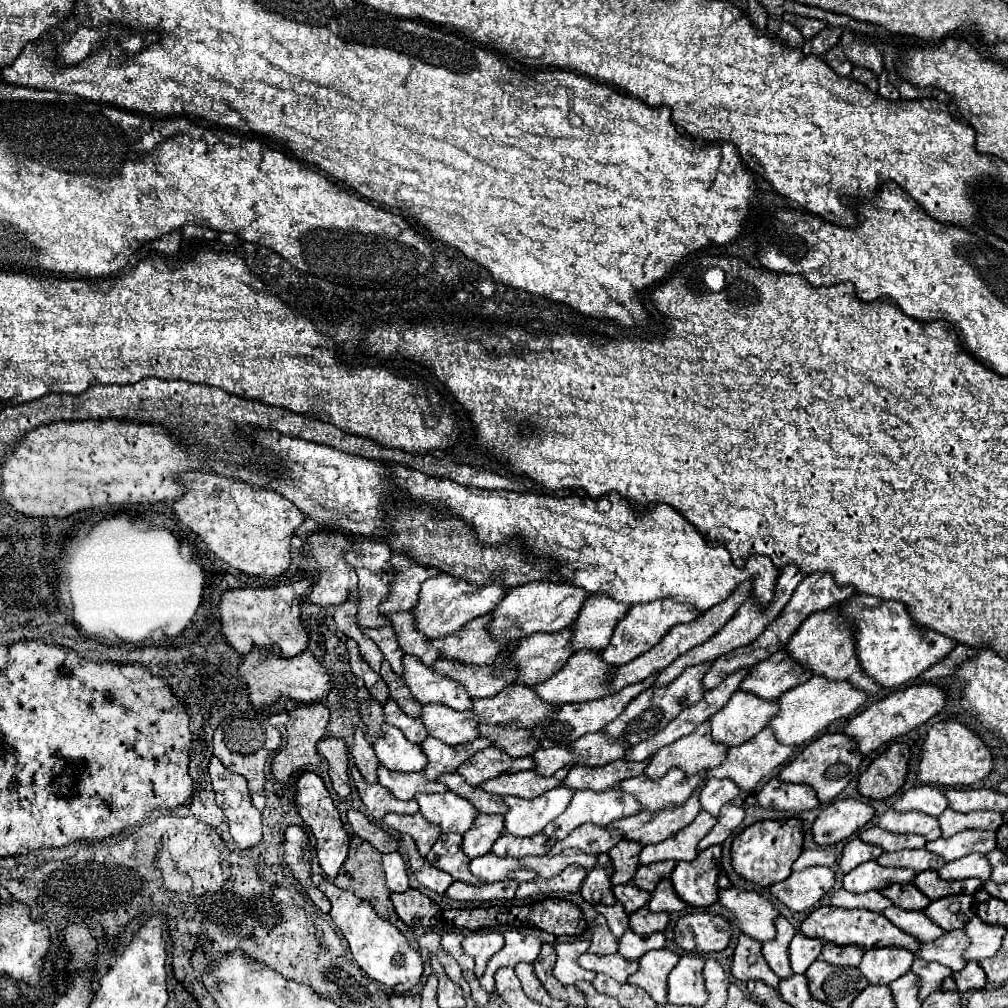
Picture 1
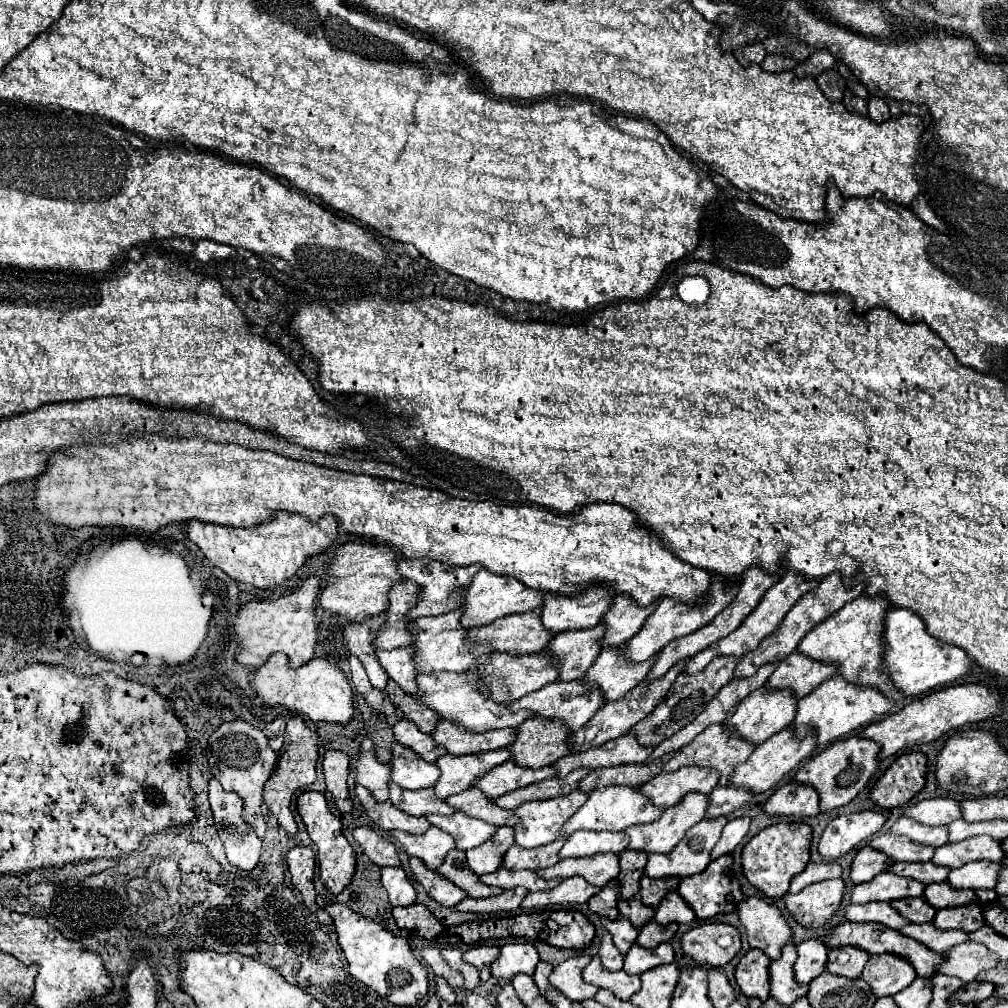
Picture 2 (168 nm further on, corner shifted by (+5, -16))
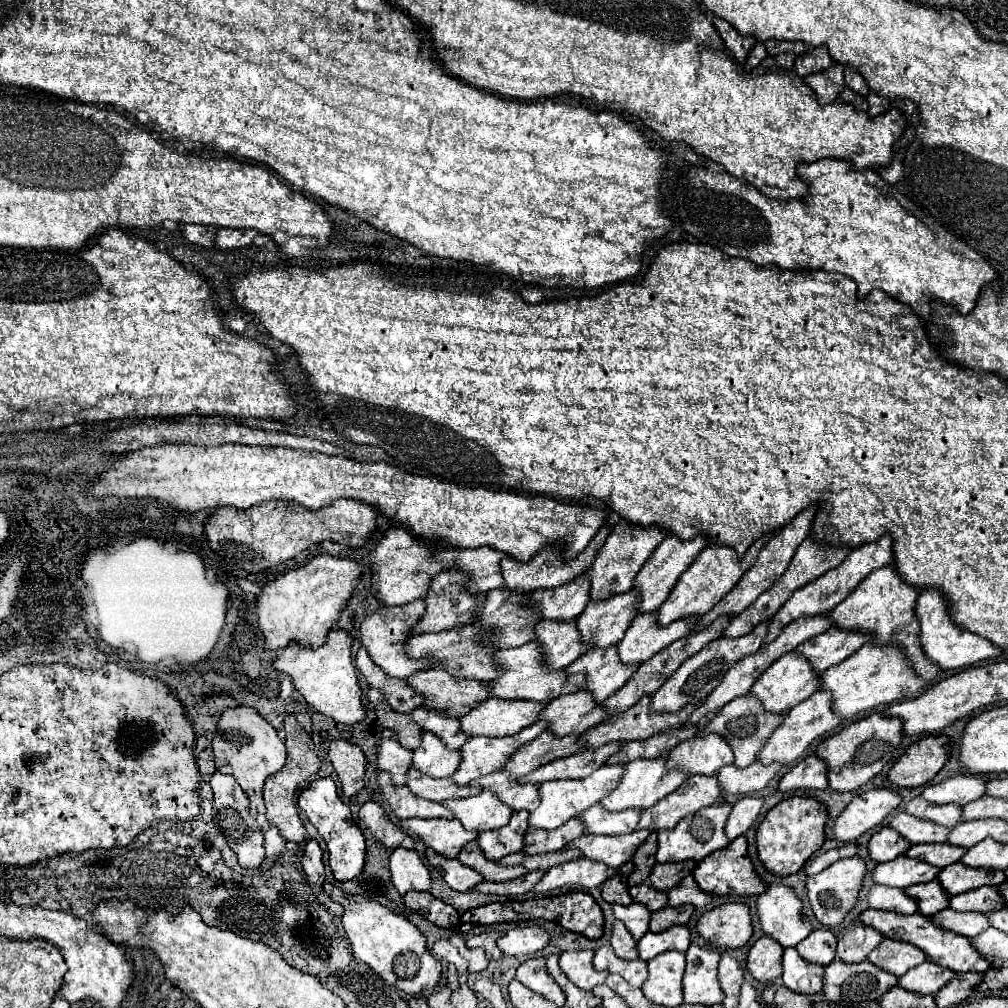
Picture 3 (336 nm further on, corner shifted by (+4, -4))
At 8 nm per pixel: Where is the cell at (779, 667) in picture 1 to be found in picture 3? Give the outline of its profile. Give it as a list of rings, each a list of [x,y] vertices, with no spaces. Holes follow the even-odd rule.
[[[829,628],[827,632],[799,644],[795,652],[805,656],[817,674],[823,674],[827,668],[841,664],[857,652],[863,644],[865,636],[859,632],[837,632],[837,628]]]

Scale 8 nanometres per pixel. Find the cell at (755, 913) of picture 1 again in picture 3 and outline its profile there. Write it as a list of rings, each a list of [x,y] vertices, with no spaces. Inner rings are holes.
[[[771,884],[757,896],[757,916],[765,936],[783,948],[797,946],[811,932],[811,924],[803,916],[801,900],[791,888],[781,884]]]

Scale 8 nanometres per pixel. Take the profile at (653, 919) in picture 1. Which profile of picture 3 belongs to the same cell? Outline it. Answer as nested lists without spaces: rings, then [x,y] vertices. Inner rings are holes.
[[[681,906],[681,908],[661,908],[657,912],[651,914],[651,922],[649,922],[649,930],[651,932],[663,932],[675,924],[687,924],[691,914],[693,914],[693,906]]]

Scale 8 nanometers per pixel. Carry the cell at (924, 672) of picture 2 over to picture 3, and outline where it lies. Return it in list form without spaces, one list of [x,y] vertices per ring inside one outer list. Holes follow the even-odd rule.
[[[923,590],[919,594],[919,598],[915,602],[915,618],[919,622],[921,648],[923,648],[925,656],[929,658],[929,662],[939,666],[941,670],[967,668],[967,666],[973,666],[973,664],[977,664],[981,660],[997,658],[1003,652],[1001,648],[991,644],[987,638],[981,638],[981,636],[953,624],[949,614],[947,614],[947,602],[935,590]]]

